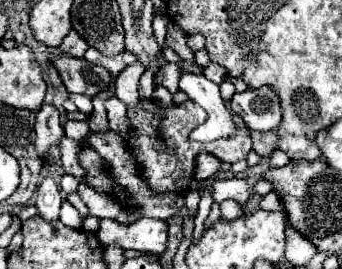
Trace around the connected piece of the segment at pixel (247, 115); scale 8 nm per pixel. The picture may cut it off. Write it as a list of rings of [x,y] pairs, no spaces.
[[[272,88],[234,94],[230,100],[230,112],[240,116],[250,130],[268,132],[280,124],[280,104]]]

